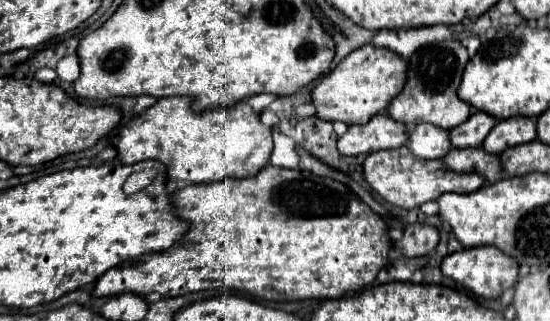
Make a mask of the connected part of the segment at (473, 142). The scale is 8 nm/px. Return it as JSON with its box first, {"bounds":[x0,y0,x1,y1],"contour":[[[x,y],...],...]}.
{"bounds":[449,110,499,148],"contour":[[[481,110],[473,112],[467,122],[455,126],[455,130],[449,130],[453,148],[479,148],[497,122],[499,120],[491,118],[491,114],[483,114]]]}

